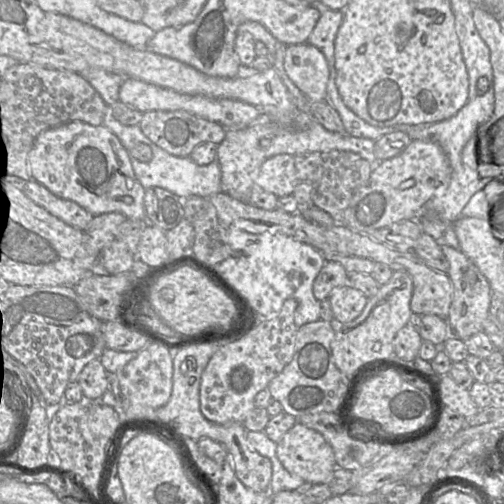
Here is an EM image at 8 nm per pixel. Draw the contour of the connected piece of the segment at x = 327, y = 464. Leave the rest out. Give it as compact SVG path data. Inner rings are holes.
M297 422L277 443L276 455L283 467L308 485L327 482L336 468L333 450L317 431Z

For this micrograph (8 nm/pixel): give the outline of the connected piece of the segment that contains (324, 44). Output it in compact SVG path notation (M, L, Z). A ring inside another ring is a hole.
M324 9L307 43L317 47L325 56L329 70L335 68L335 39L343 22L341 11Z

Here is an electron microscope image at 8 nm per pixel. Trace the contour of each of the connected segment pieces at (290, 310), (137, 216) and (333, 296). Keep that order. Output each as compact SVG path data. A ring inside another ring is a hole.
M286 300L277 317L259 320L251 331L239 339L228 341L211 357L202 373L199 389L200 411L207 420L216 424L243 422L256 408L256 395L267 388L295 354L299 329L294 322L296 306L295 300Z
M71 122L43 131L37 136L28 155L31 178L54 195L73 201L92 215L117 212L132 220L145 220L145 189L135 176L129 152L118 137L104 126Z
M351 286L333 289L328 296L333 313L333 320L341 324L355 320L365 308L368 297L360 290Z

